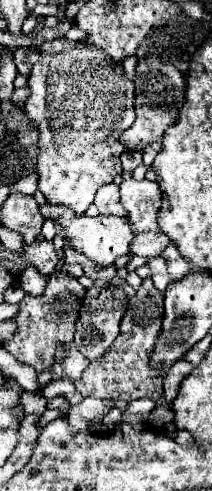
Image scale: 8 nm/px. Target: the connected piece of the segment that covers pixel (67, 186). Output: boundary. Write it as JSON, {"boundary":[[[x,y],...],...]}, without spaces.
{"boundary":[[[66,41],[66,57],[84,59],[84,63],[90,59],[92,63],[96,63],[98,97],[94,97],[92,123],[82,123],[80,127],[76,127],[76,133],[72,133],[72,143],[68,143],[68,147],[56,147],[52,151],[46,149],[40,155],[36,173],[38,173],[38,189],[46,195],[46,199],[58,199],[58,203],[82,215],[94,203],[96,191],[102,185],[112,183],[112,179],[122,173],[120,155],[126,153],[128,149],[120,145],[120,135],[136,119],[134,83],[124,75],[122,63],[114,63],[114,59],[108,59],[108,55],[98,47],[94,47],[92,43]]]}

